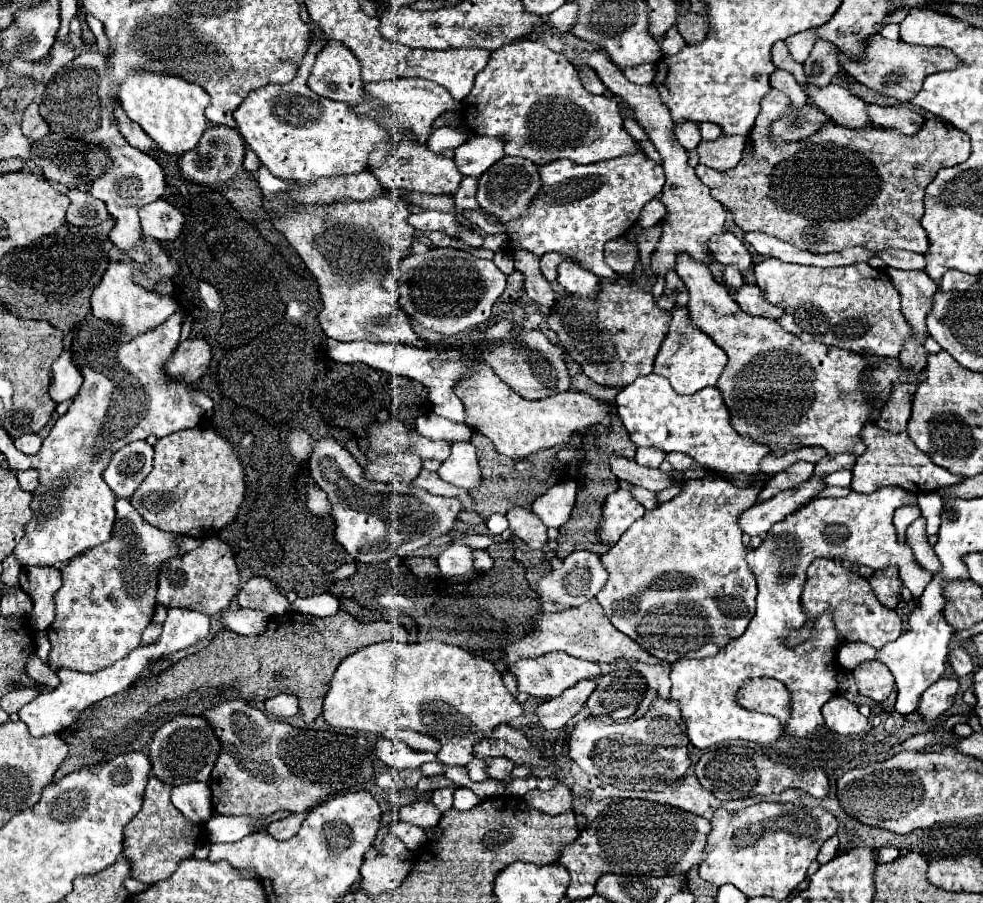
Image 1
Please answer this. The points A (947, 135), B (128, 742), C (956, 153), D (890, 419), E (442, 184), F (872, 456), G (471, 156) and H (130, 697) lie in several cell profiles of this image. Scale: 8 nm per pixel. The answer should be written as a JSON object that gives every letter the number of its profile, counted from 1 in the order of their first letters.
{"A":1,"B":2,"C":1,"D":3,"E":4,"F":5,"G":6,"H":2}

